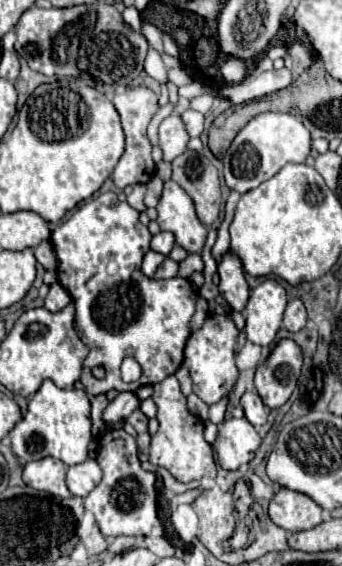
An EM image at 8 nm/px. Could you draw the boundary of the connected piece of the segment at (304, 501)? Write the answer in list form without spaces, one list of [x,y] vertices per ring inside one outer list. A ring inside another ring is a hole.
[[[283,488],[271,498],[269,518],[289,532],[299,532],[321,524],[323,510],[309,496]]]

